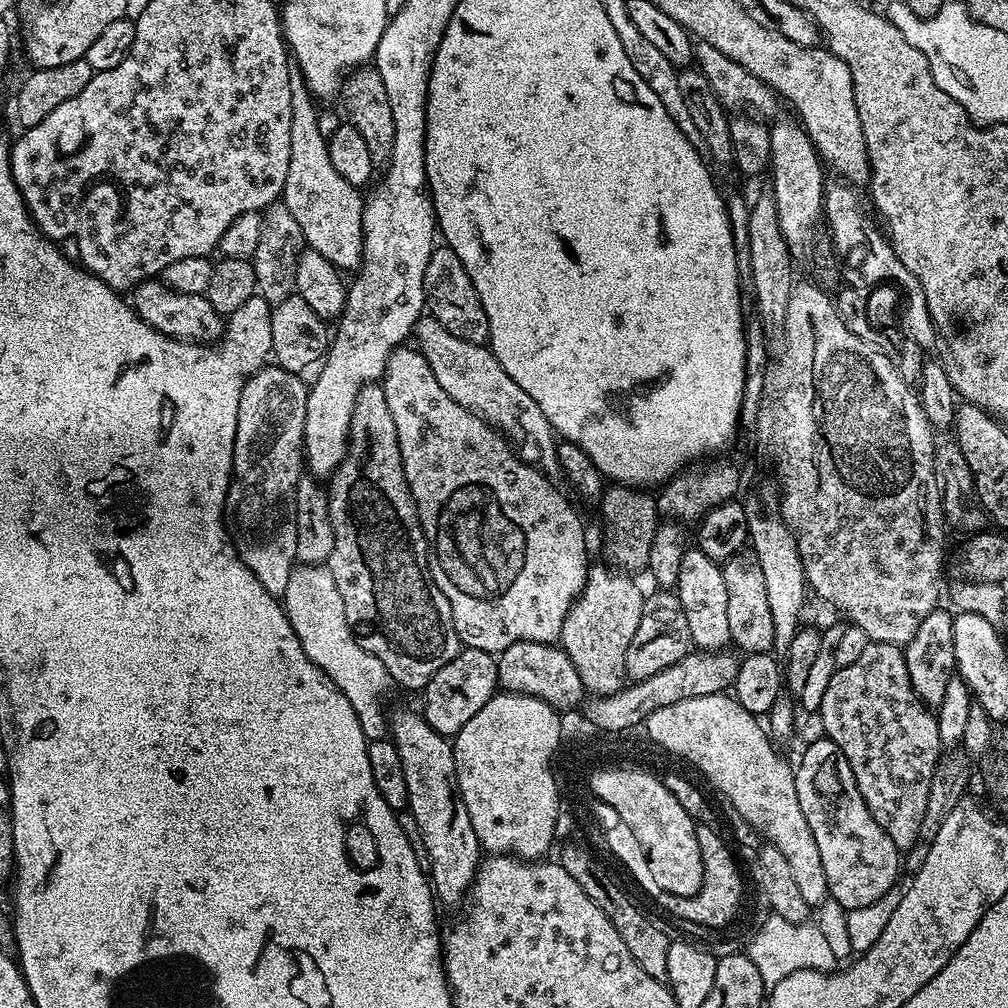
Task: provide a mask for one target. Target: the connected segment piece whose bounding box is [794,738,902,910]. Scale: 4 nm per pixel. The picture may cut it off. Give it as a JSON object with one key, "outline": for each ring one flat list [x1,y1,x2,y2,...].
{"outline":[[827,738,807,745,800,756,800,765,795,765,796,789,798,803,802,805,802,814,806,814,806,822,810,822,810,834,814,834,814,842,818,842,818,855,822,858,822,867,826,870,828,895,837,900,845,910,858,906,870,906,870,902,878,902,882,894,886,894,897,883,896,875,902,872,902,852,890,842,890,834,874,822,874,814,866,806,862,794,858,794,858,782,854,782,854,770,850,770,850,762,838,750,838,746]]}

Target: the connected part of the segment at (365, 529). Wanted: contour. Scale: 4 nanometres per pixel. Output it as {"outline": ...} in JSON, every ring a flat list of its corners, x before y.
{"outline":[[379,383,364,384,358,394,354,414,350,418,348,452,344,456,343,462,332,473,330,483,327,485,326,491,330,522,334,526,334,550,328,556,326,566,334,574,334,582,338,582,338,594,342,594,342,606,346,606,346,622,356,633,356,639,360,641,360,644,370,654,374,654,378,658,378,662,382,662,382,666,386,666,386,670,397,685,423,690,430,682,430,678,434,678,434,674,438,674,438,670,442,670,442,666,446,666,446,662,450,662,450,658,454,658,460,653,462,645,458,630,454,626,454,618,450,614,450,602,446,602,446,594,442,594,442,590,438,590,432,577,432,571,428,568,428,543,420,525,416,503,410,494,410,486,406,482,404,463,398,446,398,430,394,430,394,414,390,414,390,406,386,406,386,394]]}

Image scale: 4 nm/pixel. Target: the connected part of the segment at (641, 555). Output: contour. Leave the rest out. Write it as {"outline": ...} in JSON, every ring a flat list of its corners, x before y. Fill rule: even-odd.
{"outline":[[608,486,598,500,598,505,604,511,605,522,612,524,604,540,607,563,625,574,636,574,639,568,647,569,650,542,654,542,656,526,662,520,662,513,656,507,656,496,648,492,651,491,636,486]]}

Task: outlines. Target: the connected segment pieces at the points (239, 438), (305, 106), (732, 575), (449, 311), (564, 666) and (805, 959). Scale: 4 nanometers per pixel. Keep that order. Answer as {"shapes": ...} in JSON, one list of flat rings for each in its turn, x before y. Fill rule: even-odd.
{"shapes":[[[279,366,259,368,245,380,238,402,232,474,224,503,226,527,240,560,277,598,283,597,297,563,296,487,306,464,302,445,309,389,300,380,297,373]],[[289,67,290,74,290,170,286,170,286,186,282,193,282,202,294,214,294,222,302,226,304,243,314,249,322,258,326,258,341,270,359,269,360,258,364,255,364,231,362,214,365,197,361,189,356,188,330,162,328,137,318,130,317,101,300,69]],[[741,550,723,561,726,578,726,618,730,621,731,643,741,653,772,652,774,642,774,622,770,615,770,602,766,595,766,577,762,574,762,565,758,563,755,552]],[[447,246,433,247,430,262,426,262,426,278,424,294,430,305,430,314,450,334,455,334,466,342,488,344,488,319,486,310,482,310,482,302,478,298,478,290,474,290,474,282,470,282,470,274,466,274,466,266,462,266,462,258,454,254]],[[525,640,514,642,514,646,499,653,496,669,498,670,498,684,503,691,533,696,557,710,572,708,576,703,579,705,586,696,582,678,578,678,578,670,574,662,570,662,564,649,556,644,526,642]],[[776,913,768,916,755,934,749,948,746,948,746,954,754,962,758,974,762,977,765,991,770,992,778,982,782,982,783,978,798,970,813,969,815,972,831,972,837,967,838,958,831,952,831,947,823,937,821,928,814,922,796,924,787,922]]]}

